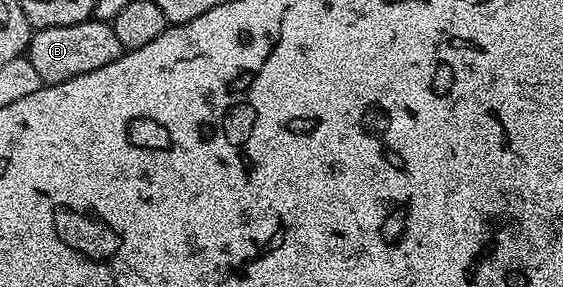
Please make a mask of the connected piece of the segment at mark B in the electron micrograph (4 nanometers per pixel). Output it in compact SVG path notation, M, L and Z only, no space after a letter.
M89 20L78 24L37 29L28 40L26 56L30 60L30 64L34 64L41 83L51 84L74 80L74 76L86 76L86 72L95 72L98 68L106 68L106 64L114 64L114 60L121 58L125 52L124 46L118 42L118 36L114 36L112 25L99 20Z

